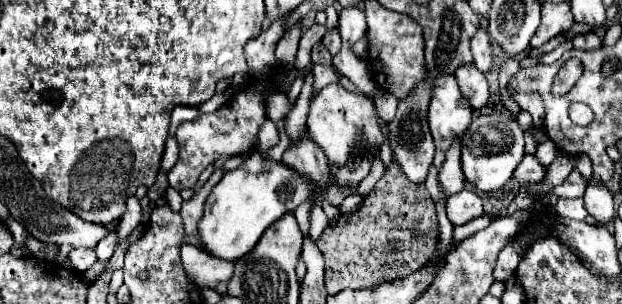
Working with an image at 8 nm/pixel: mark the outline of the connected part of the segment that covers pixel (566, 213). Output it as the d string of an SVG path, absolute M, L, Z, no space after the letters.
M576 197L576 199L558 199L554 209L560 217L568 217L568 219L576 219L576 221L584 221L588 217L588 213L584 209L584 201L580 197Z

